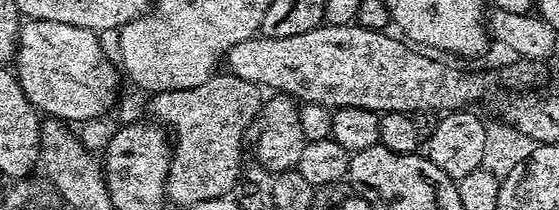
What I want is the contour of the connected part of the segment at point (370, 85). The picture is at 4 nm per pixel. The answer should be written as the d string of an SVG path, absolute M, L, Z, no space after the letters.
M323 25L308 29L308 33L300 33L296 37L255 37L240 41L240 45L236 45L226 54L224 63L225 66L230 66L227 67L229 74L247 79L249 83L259 84L263 88L271 87L271 92L291 96L302 103L315 103L331 109L355 107L379 113L445 113L469 108L474 105L470 103L480 102L489 93L490 86L494 83L492 76L485 75L482 71L460 71L456 67L449 67L438 60L441 58L425 50L415 49L409 42L398 39L393 39L386 31L373 31L357 25Z

